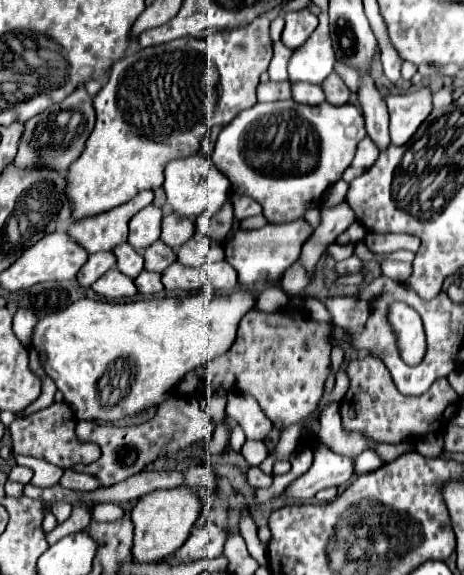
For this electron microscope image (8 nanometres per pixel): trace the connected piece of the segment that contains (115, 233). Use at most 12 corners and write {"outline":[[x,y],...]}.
{"outline":[[153,191],[101,215],[77,219],[67,235],[87,253],[127,241],[127,223]]}

